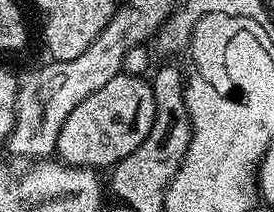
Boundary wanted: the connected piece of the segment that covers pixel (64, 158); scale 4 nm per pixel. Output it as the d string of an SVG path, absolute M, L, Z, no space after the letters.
M118 74L109 80L109 84L97 88L93 96L85 96L85 100L81 100L81 104L69 112L69 120L61 124L55 154L58 161L66 162L68 166L113 168L121 159L129 156L129 152L136 150L145 136L149 136L154 119L155 97L150 81L134 74Z

